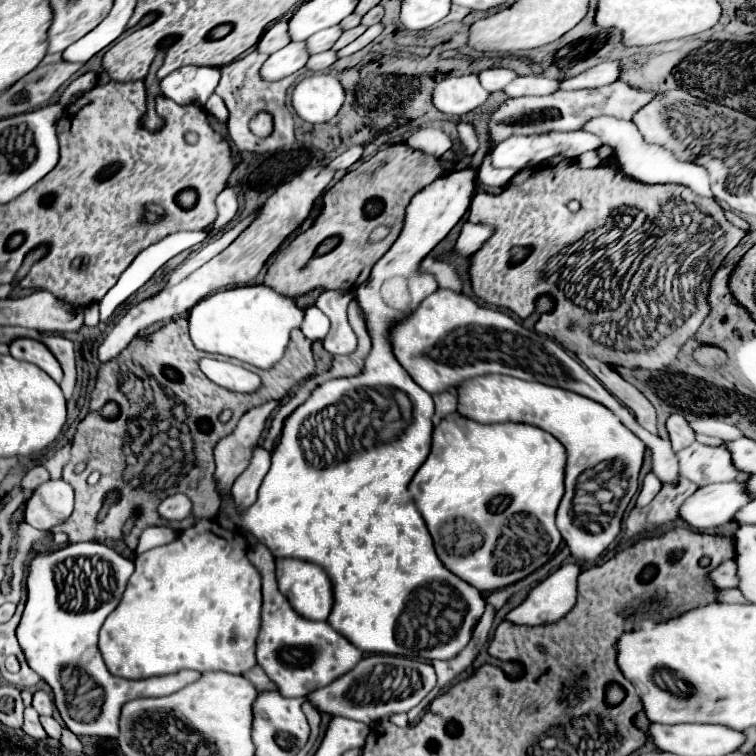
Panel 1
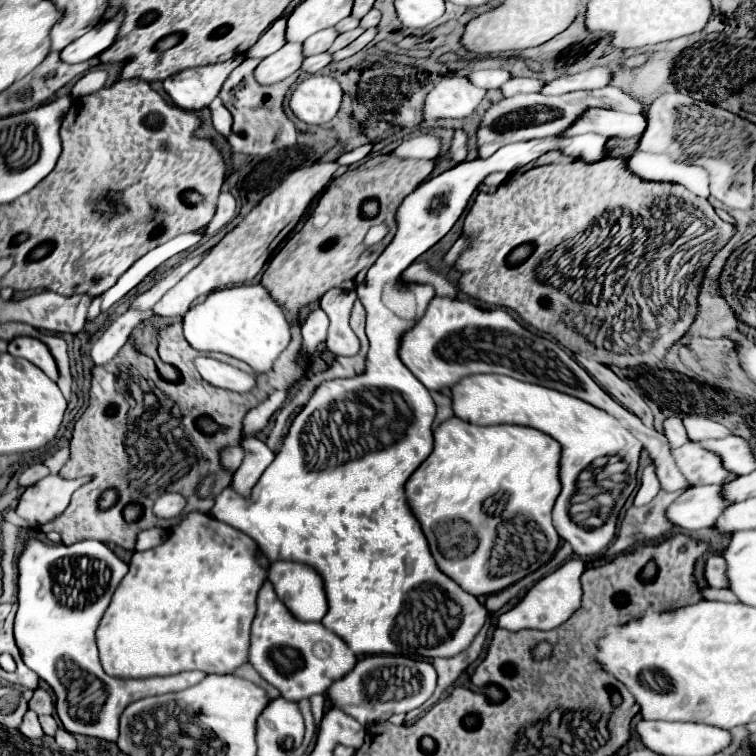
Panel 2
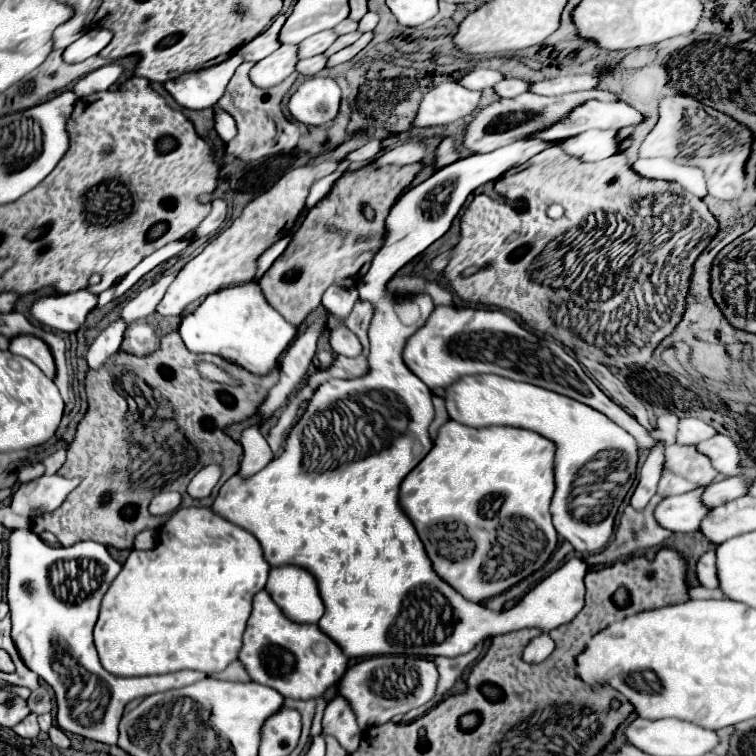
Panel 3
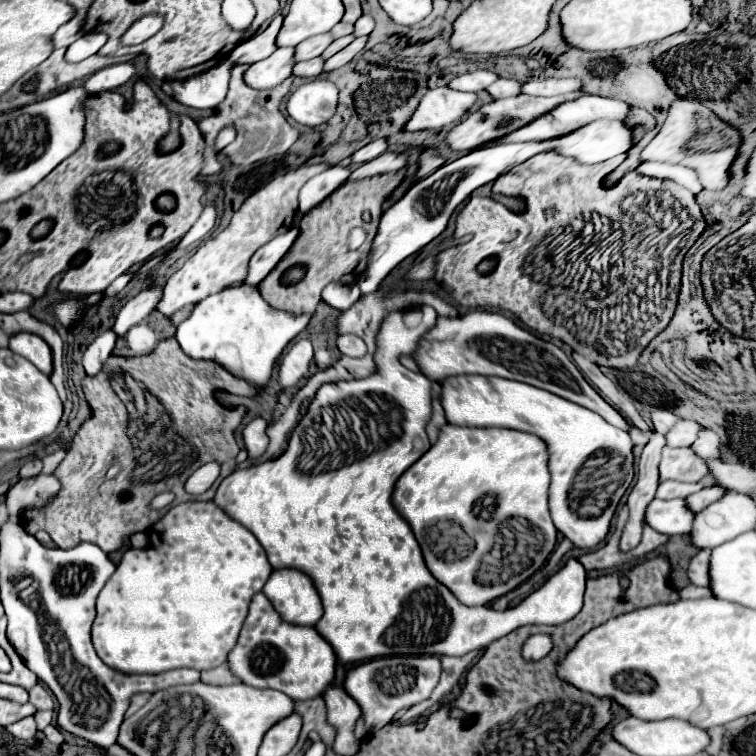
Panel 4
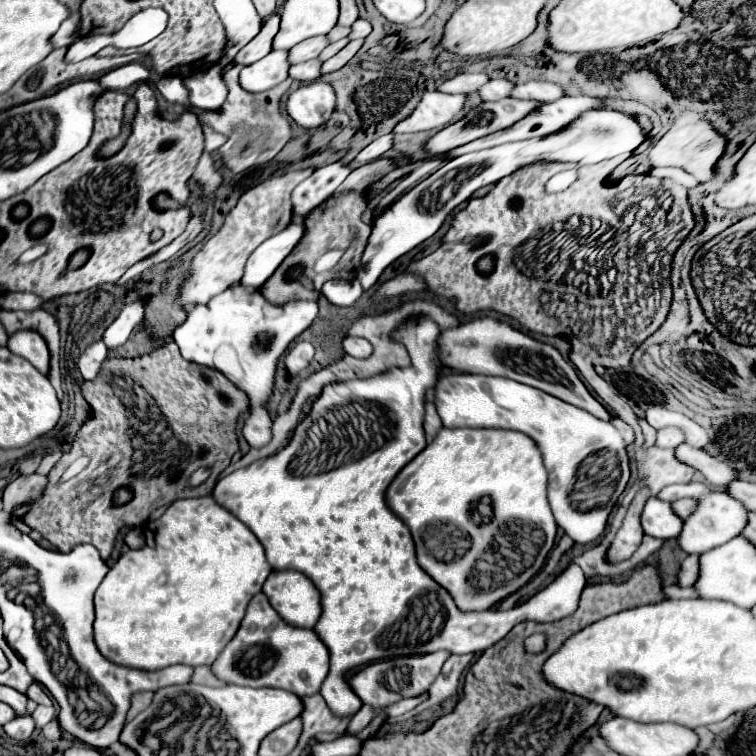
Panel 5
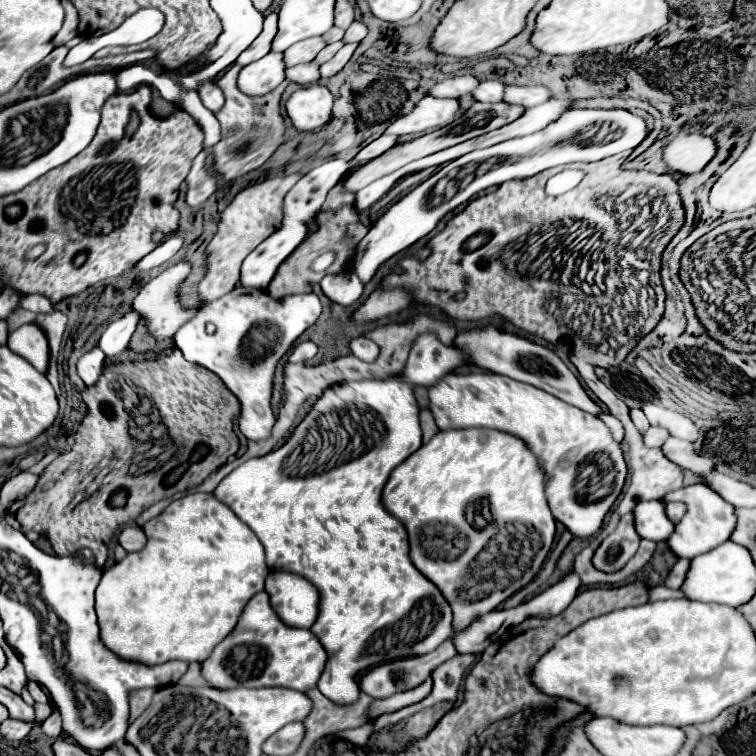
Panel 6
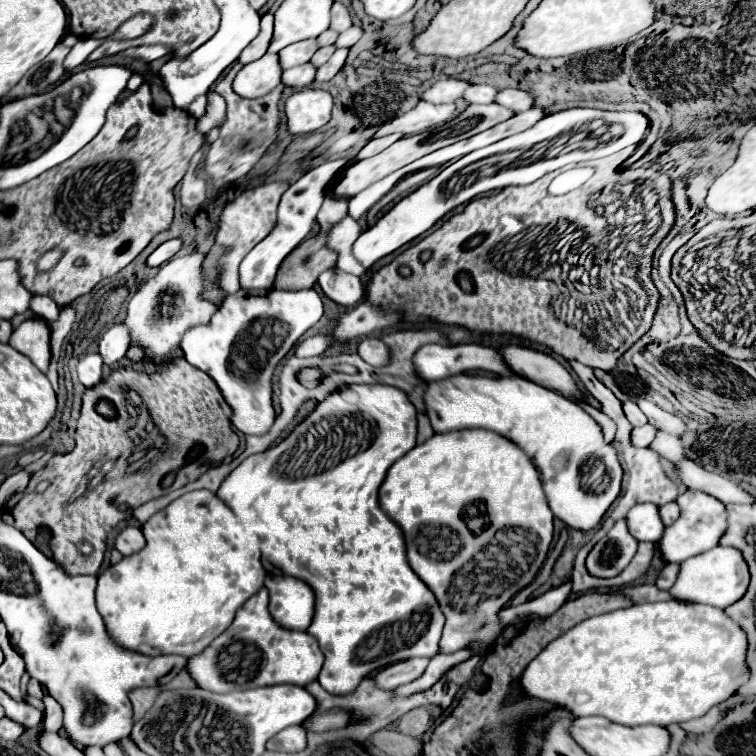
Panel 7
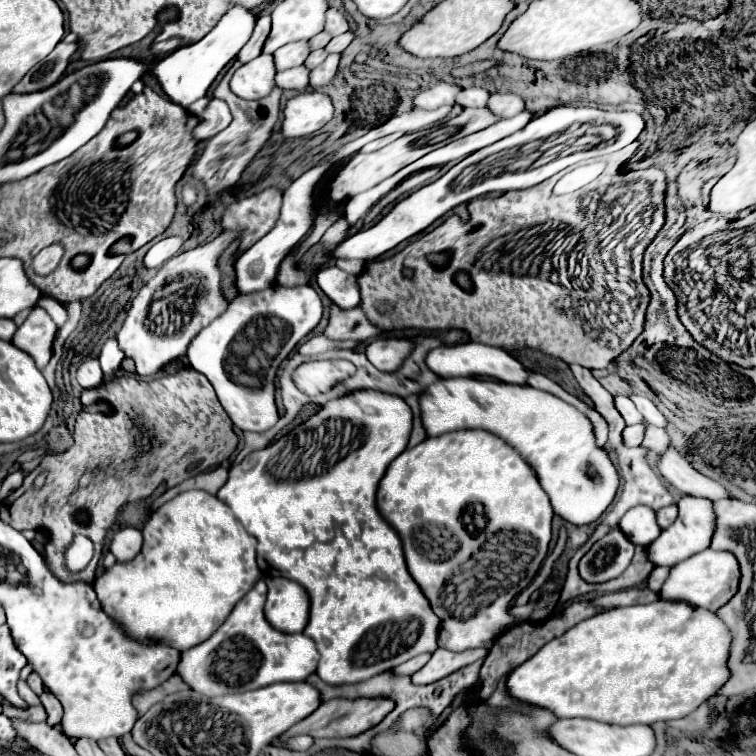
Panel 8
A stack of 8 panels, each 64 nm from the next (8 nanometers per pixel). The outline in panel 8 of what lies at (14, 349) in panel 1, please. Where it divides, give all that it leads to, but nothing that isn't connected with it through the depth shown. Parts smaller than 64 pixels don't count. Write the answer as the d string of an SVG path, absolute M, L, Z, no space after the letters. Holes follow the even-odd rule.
M34 308L30 316L24 320L24 324L16 330L12 344L22 352L30 354L38 370L44 370L44 366L52 356L52 342L54 342L56 328L58 326L42 308Z

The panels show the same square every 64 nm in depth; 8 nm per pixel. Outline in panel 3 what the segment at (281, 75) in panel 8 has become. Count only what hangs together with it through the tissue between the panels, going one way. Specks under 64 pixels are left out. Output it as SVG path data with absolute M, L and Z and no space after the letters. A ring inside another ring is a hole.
M318 54L318 56L314 56L314 58L300 60L298 66L296 66L296 70L298 70L300 74L304 74L304 76L316 76L316 74L326 66L326 62L328 62L328 58L326 58L324 54Z

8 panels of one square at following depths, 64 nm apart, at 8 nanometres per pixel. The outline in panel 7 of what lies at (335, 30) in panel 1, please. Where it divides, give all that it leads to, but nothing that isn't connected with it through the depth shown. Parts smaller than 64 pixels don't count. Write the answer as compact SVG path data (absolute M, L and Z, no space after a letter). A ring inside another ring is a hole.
M302 40L302 42L290 44L280 52L280 64L282 64L282 68L292 68L292 66L310 62L310 58L314 56L316 50L318 50L316 40Z

